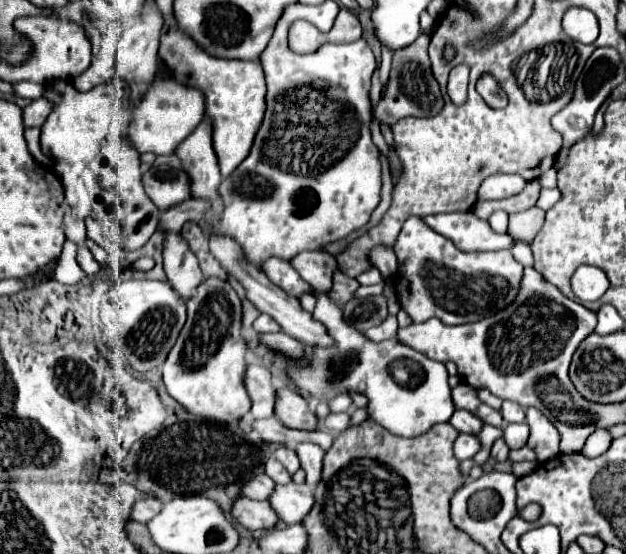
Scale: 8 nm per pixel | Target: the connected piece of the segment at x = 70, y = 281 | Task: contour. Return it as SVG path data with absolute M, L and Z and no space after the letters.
M66 241L64 249L62 249L62 255L60 255L60 261L58 261L58 267L54 271L54 279L60 281L60 283L64 283L64 285L74 285L84 275L86 273L76 263L76 243Z

